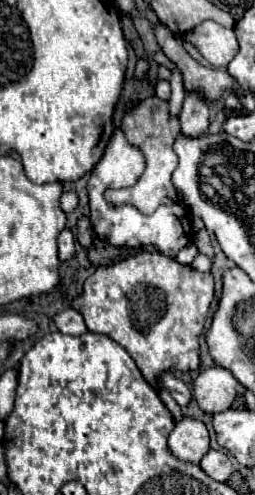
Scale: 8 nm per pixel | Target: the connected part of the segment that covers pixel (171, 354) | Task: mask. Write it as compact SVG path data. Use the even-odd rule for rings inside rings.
M137 253L113 265L97 267L85 281L83 293L73 301L89 331L117 341L137 363L149 383L169 369L195 371L199 367L199 335L213 301L211 273L195 271L163 253ZM117 285L123 291L119 301L107 297L107 287Z

